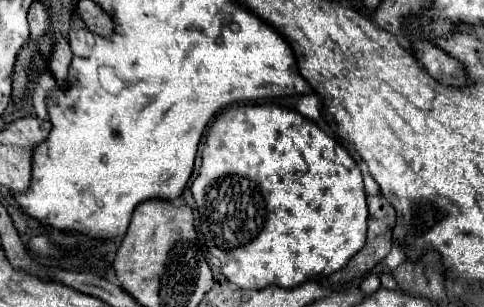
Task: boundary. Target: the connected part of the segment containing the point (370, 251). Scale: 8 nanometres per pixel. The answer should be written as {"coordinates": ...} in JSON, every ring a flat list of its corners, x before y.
{"coordinates":[[368,196,368,238,364,248,350,258,346,268,328,278,328,282,354,280,362,278,368,270,372,270,380,260,384,260,392,248,392,230,396,226,396,212,390,202,382,196]]}

